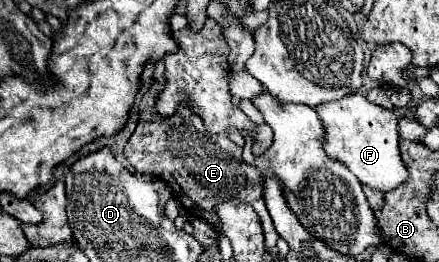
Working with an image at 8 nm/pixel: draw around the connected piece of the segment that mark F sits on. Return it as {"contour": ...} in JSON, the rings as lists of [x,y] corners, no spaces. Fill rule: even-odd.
{"contour":[[[345,95],[343,99],[323,103],[315,107],[323,127],[323,147],[329,157],[335,157],[347,165],[351,173],[357,175],[357,179],[363,185],[369,185],[373,189],[379,189],[381,193],[387,193],[401,185],[407,179],[407,169],[403,167],[401,155],[399,155],[399,131],[397,131],[397,115],[369,103],[365,95]]]}

